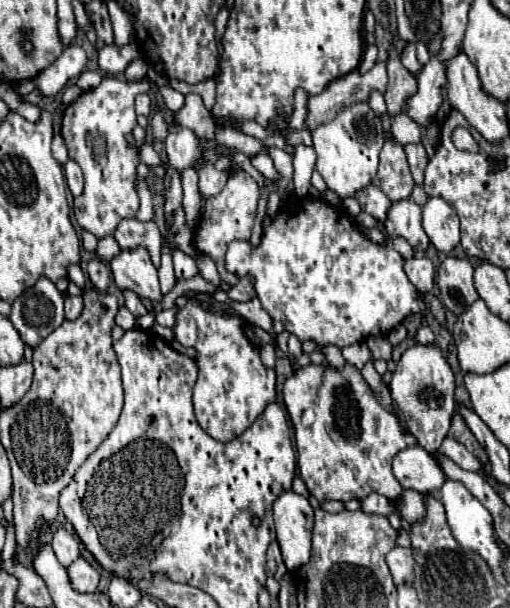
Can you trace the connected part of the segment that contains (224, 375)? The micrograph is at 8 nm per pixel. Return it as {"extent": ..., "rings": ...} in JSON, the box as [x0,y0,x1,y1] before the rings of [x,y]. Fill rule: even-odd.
{"extent":[175,293,275,441],"rings":[[[187,293],[187,305],[177,313],[175,321],[175,337],[185,347],[197,349],[197,365],[199,365],[199,377],[193,387],[193,407],[195,417],[205,433],[209,433],[217,441],[231,441],[237,435],[241,435],[261,413],[263,409],[275,401],[275,371],[263,367],[259,357],[259,347],[253,345],[245,337],[245,325],[239,319],[239,315],[225,303],[213,303],[211,309],[203,309],[195,299],[195,293]]]}

